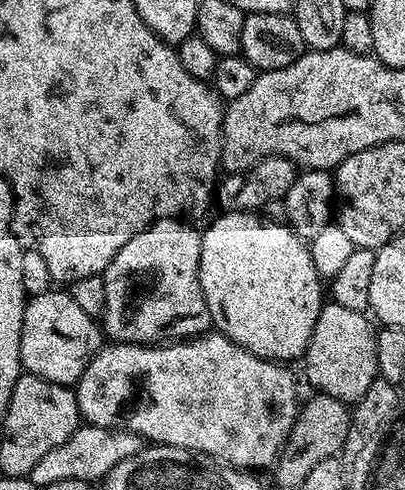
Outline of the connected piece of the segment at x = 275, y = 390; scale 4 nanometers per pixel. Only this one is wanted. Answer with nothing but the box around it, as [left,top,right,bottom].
[74,331,298,471]

